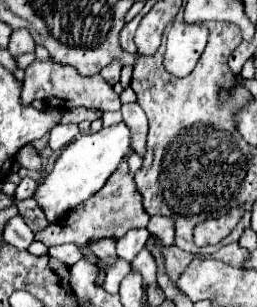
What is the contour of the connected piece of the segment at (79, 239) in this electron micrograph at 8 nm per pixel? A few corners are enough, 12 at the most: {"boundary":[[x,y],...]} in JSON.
{"boundary":[[124,159],[82,209],[34,239],[74,243],[88,263],[94,241],[118,241],[150,215]]}

